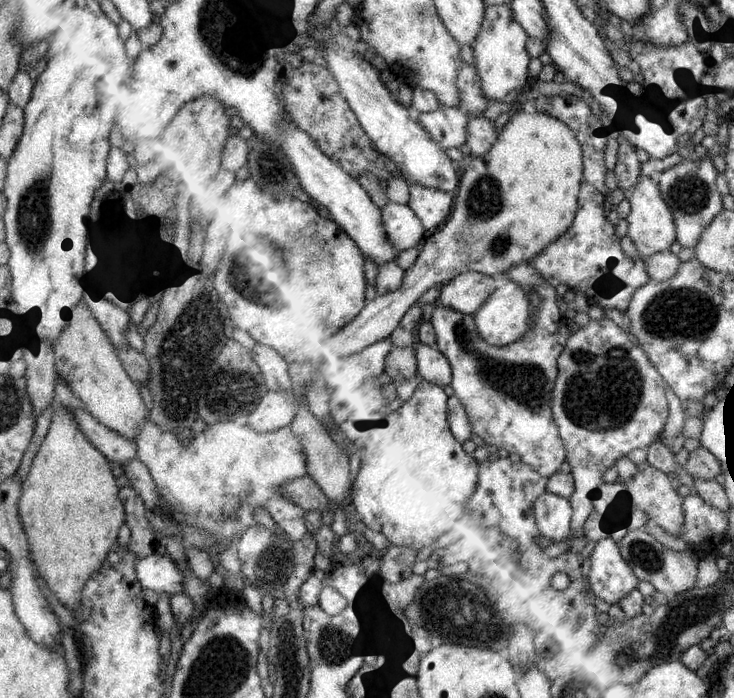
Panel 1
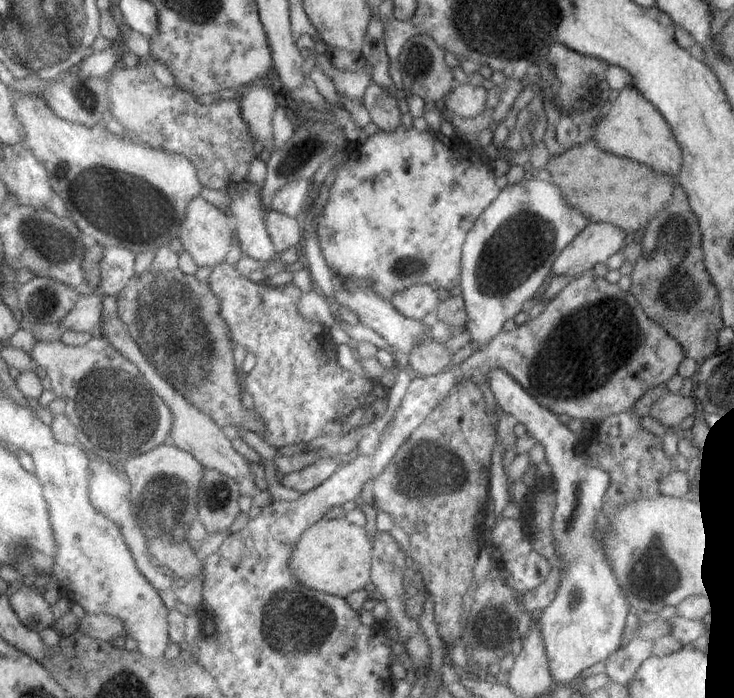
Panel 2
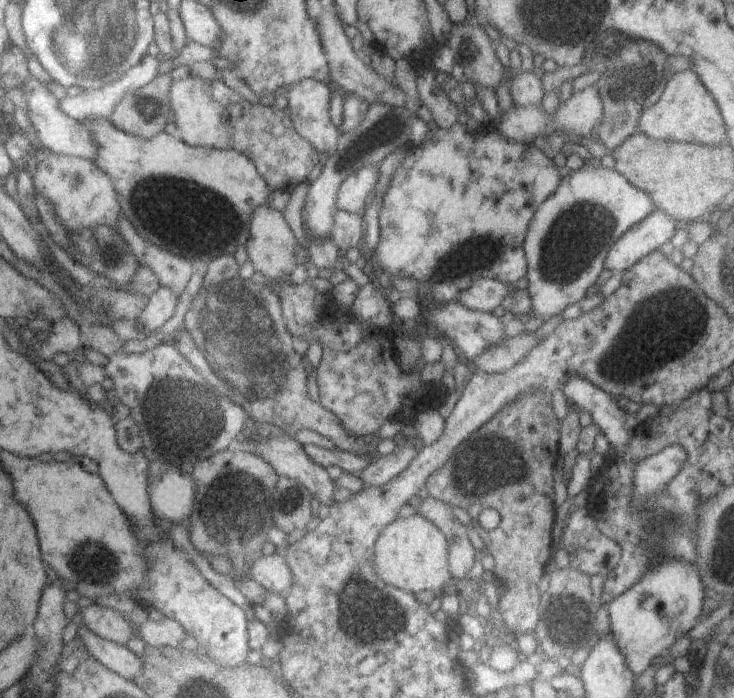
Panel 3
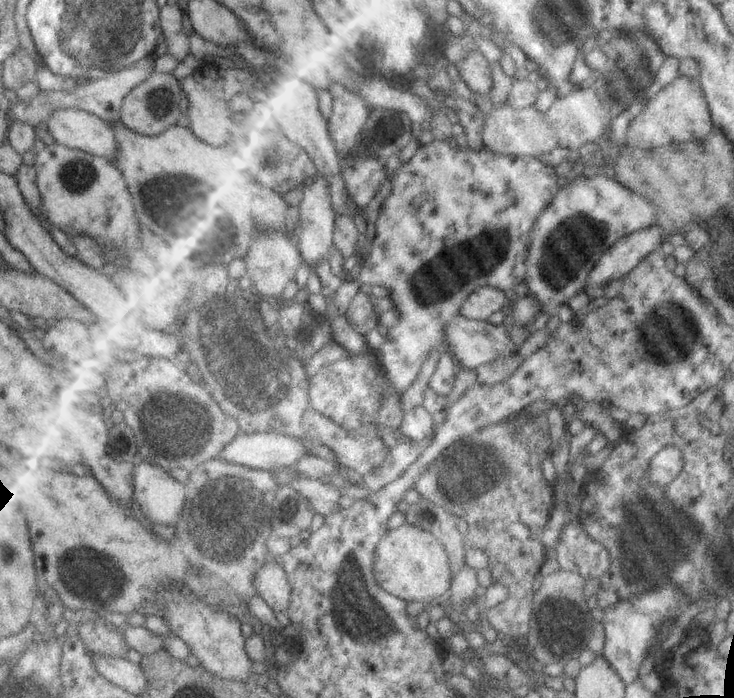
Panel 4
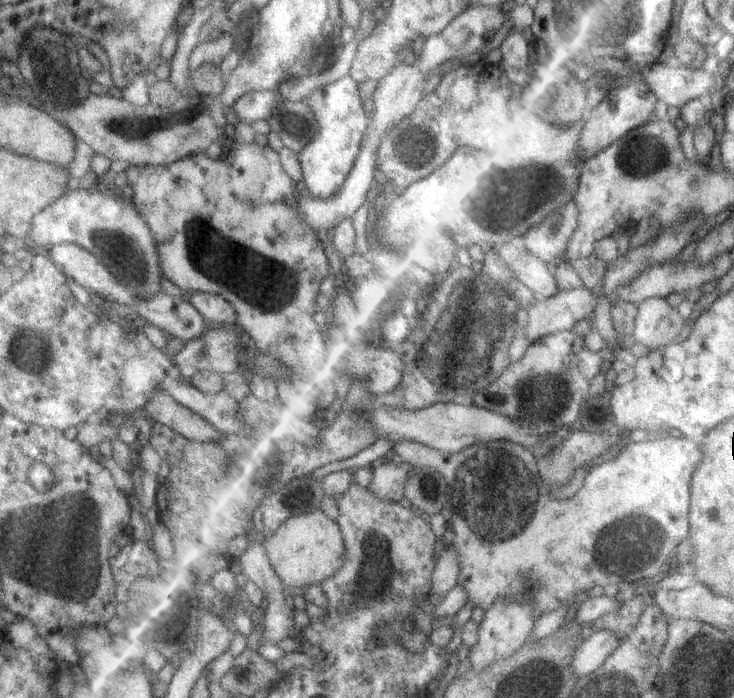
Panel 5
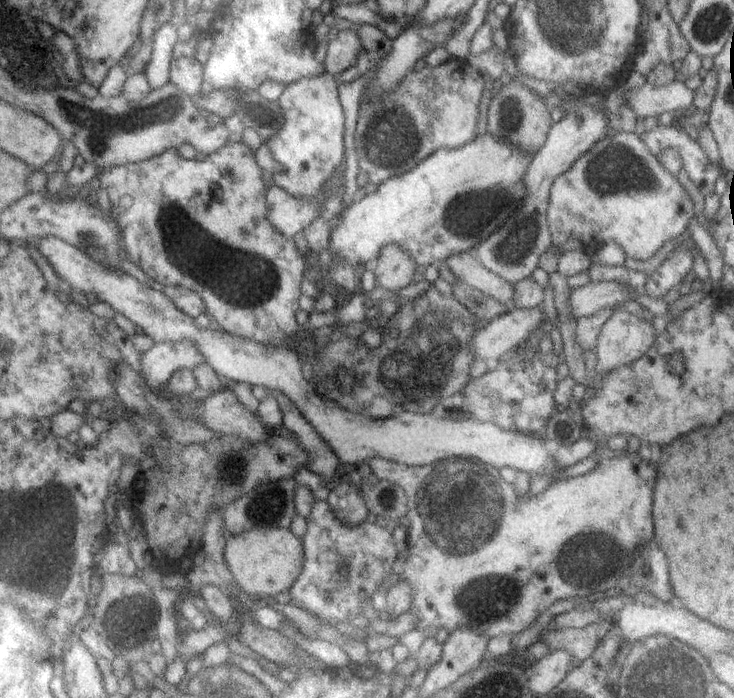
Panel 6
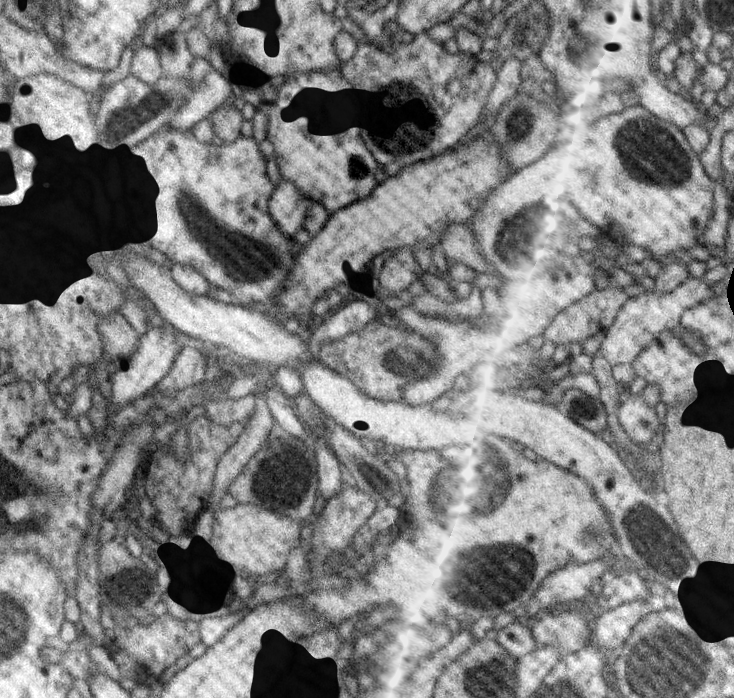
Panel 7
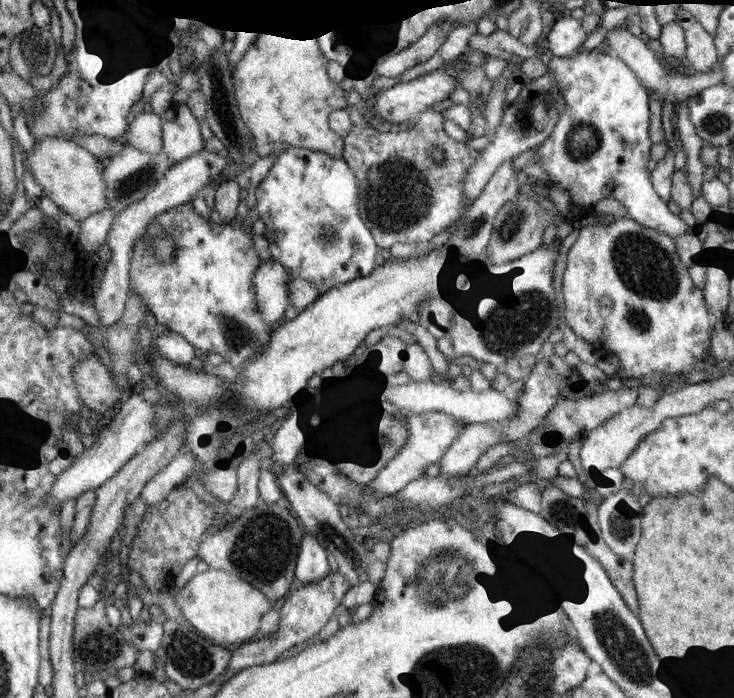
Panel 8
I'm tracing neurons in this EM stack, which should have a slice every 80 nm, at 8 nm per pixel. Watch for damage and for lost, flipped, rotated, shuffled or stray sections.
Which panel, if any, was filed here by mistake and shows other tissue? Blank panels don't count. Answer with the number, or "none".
1

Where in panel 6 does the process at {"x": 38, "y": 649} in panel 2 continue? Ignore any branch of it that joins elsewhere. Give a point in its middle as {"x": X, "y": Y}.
{"x": 541, "y": 677}

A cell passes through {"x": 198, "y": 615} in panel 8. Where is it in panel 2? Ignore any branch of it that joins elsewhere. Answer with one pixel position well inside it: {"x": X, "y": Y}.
{"x": 334, "y": 556}

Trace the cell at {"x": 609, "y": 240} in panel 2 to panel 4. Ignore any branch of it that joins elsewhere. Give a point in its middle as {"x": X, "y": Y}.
{"x": 619, "y": 258}

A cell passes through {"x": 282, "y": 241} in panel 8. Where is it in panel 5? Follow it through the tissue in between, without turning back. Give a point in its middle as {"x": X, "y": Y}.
{"x": 329, "y": 158}

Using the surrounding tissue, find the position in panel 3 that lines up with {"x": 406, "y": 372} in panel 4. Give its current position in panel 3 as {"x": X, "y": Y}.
{"x": 411, "y": 365}

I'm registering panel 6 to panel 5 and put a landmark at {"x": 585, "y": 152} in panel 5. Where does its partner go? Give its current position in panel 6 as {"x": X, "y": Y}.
{"x": 552, "y": 165}

